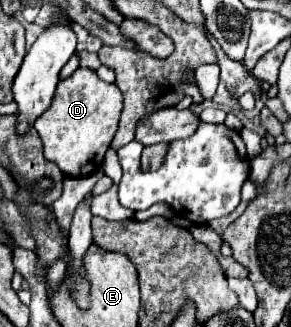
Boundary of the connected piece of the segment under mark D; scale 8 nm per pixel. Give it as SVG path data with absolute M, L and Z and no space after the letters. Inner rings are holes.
M80 67L72 77L58 83L50 107L36 119L34 127L44 143L44 157L70 177L90 175L100 169L106 149L118 129L122 113L122 91L102 81L96 71Z

